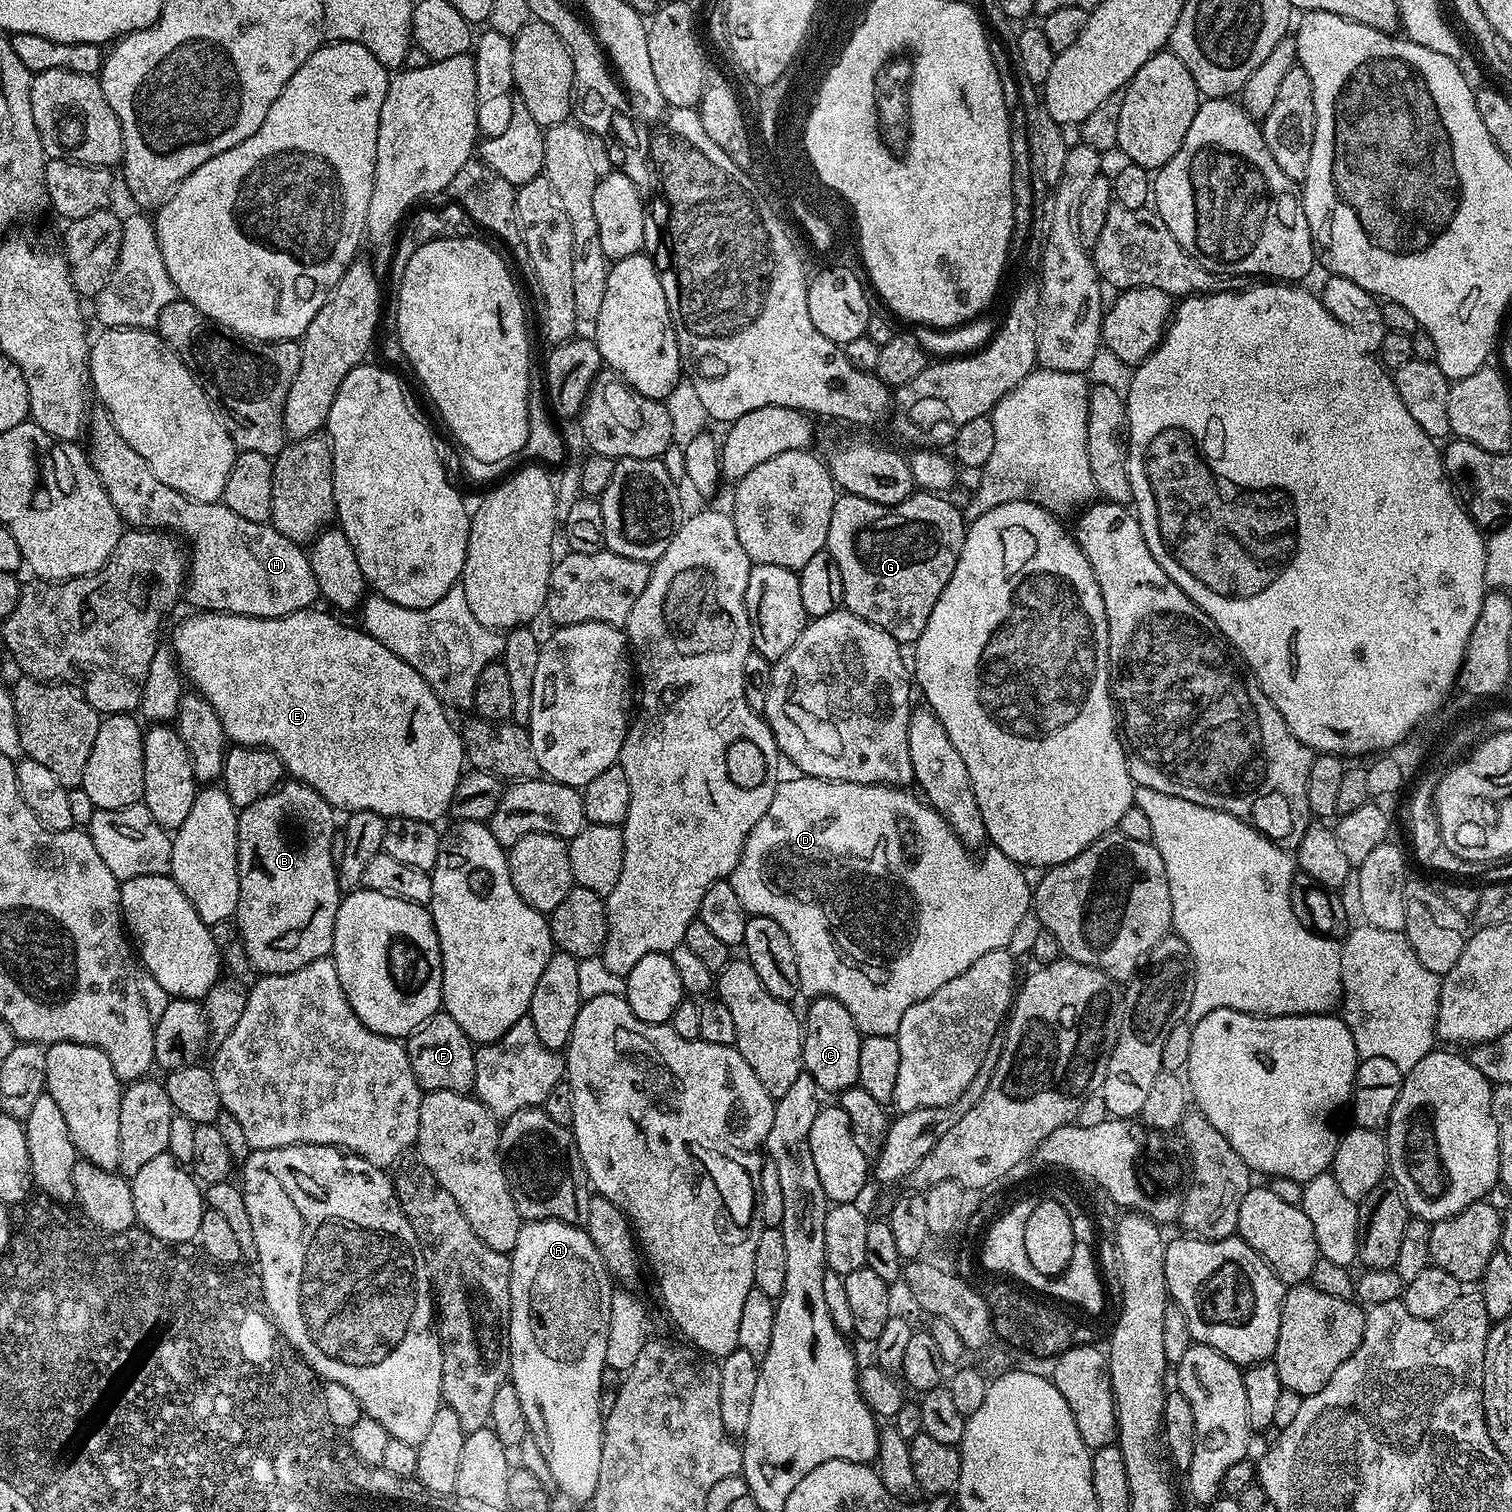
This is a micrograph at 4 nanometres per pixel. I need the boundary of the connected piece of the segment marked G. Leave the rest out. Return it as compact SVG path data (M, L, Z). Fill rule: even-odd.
M927 490L917 491L897 504L879 504L866 498L837 495L834 514L830 514L830 534L826 551L834 558L842 578L843 607L858 618L886 630L901 646L915 645L930 622L930 610L938 602L938 594L946 590L958 554L962 550L966 521L961 509L951 505L943 495Z

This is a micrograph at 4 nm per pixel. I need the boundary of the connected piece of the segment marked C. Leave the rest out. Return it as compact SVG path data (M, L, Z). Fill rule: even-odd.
M818 996L811 1001L808 1017L802 1020L804 1045L800 1051L803 1071L814 1078L821 1093L839 1094L847 1088L855 1088L860 1083L858 1078L858 1050L862 1033L854 1022L850 1010L829 996Z

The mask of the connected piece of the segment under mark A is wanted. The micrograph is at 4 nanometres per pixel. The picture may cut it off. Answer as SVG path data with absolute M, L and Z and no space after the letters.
M530 1220L521 1223L518 1242L510 1254L512 1273L510 1273L510 1322L508 1323L508 1358L510 1361L510 1384L516 1387L516 1400L520 1403L520 1412L524 1415L523 1423L529 1433L537 1439L538 1447L546 1458L557 1489L564 1491L572 1500L591 1501L598 1486L598 1466L602 1463L602 1404L600 1408L600 1387L604 1384L606 1373L606 1338L610 1334L610 1298L614 1291L614 1280L608 1268L598 1254L598 1246L588 1237L583 1227L567 1224L561 1220Z

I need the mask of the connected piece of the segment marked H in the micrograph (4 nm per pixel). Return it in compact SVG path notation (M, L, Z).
M102 406L91 409L90 419L86 424L86 440L87 436L88 461L98 474L110 502L114 502L114 510L118 510L121 521L128 528L155 528L171 532L186 541L190 559L182 596L193 604L193 609L254 618L282 618L286 614L303 612L305 608L311 608L317 603L320 591L314 578L314 570L308 561L308 552L286 538L271 523L246 522L246 518L238 518L238 514L234 514L234 510L230 510L222 502L198 502L178 494L174 486L166 486L166 482L161 482L154 470L146 466L146 458L142 458L142 454L138 454L138 450L134 450L134 446L130 446L130 442L126 442L122 434L118 434L110 414Z

